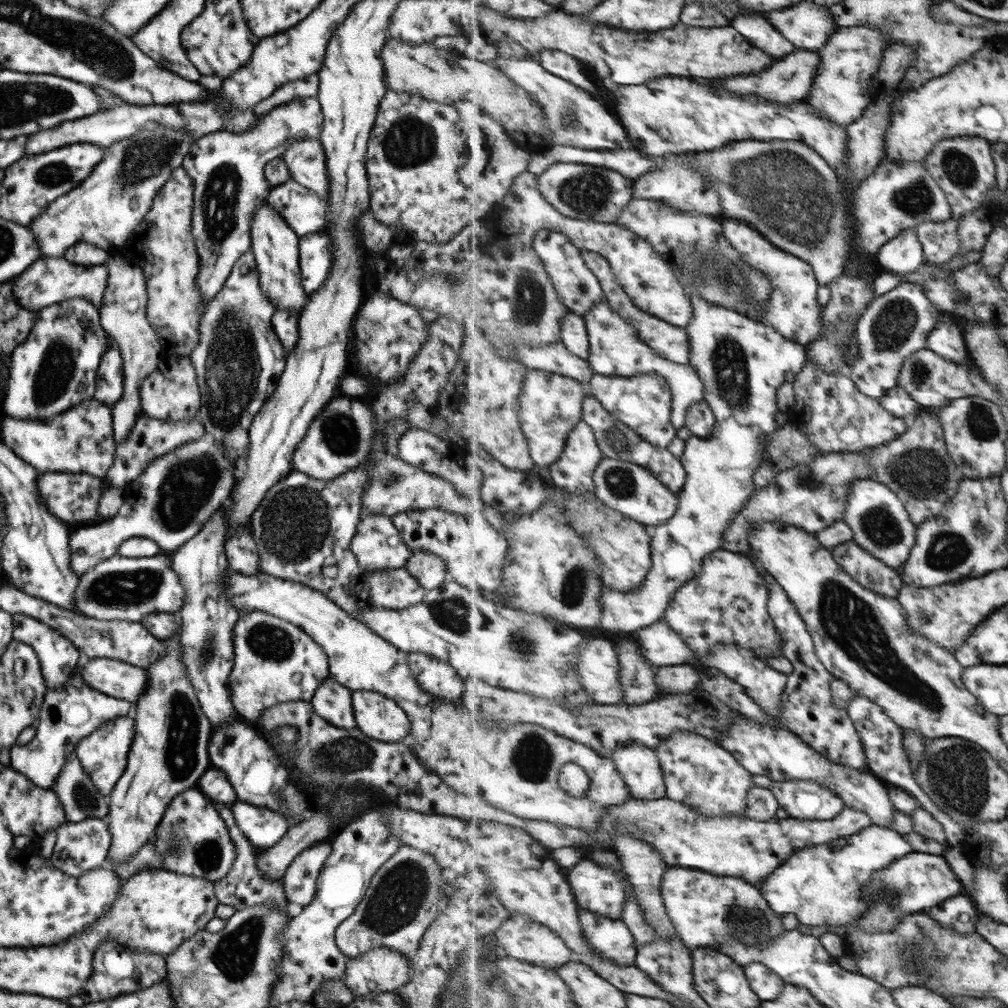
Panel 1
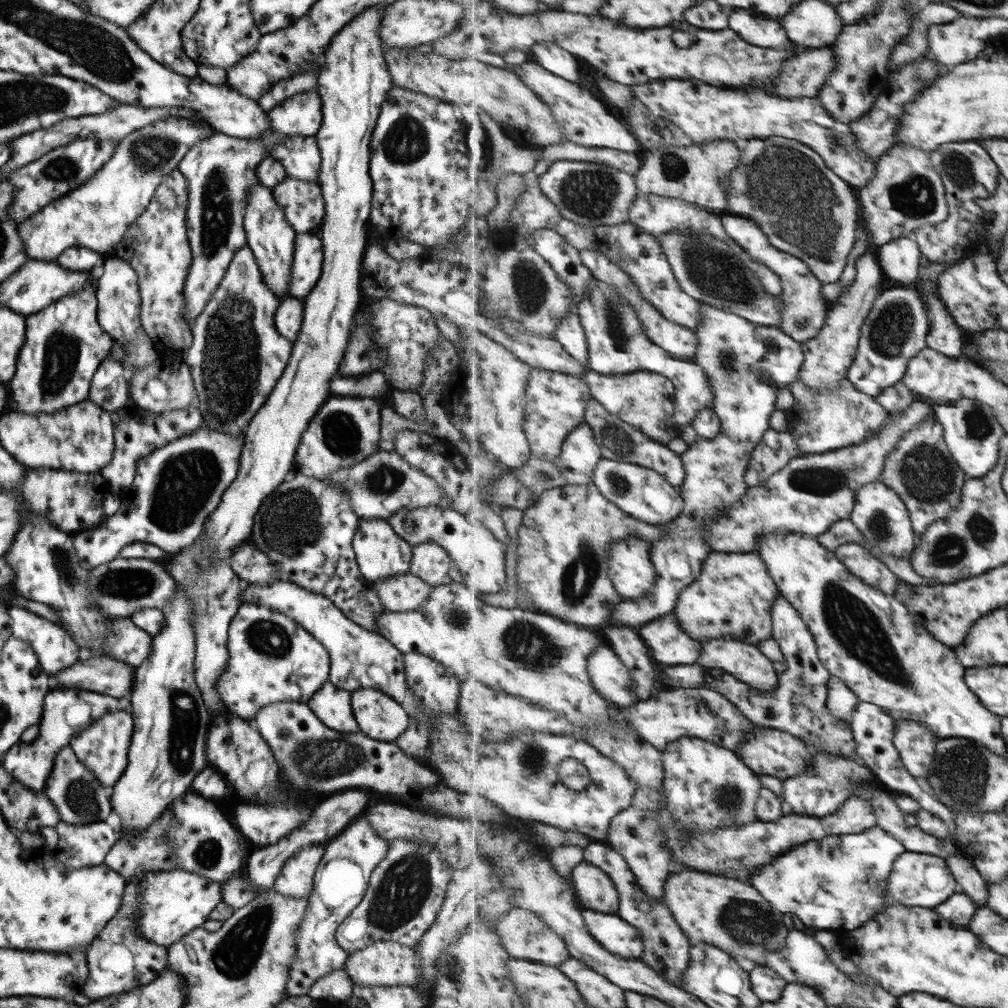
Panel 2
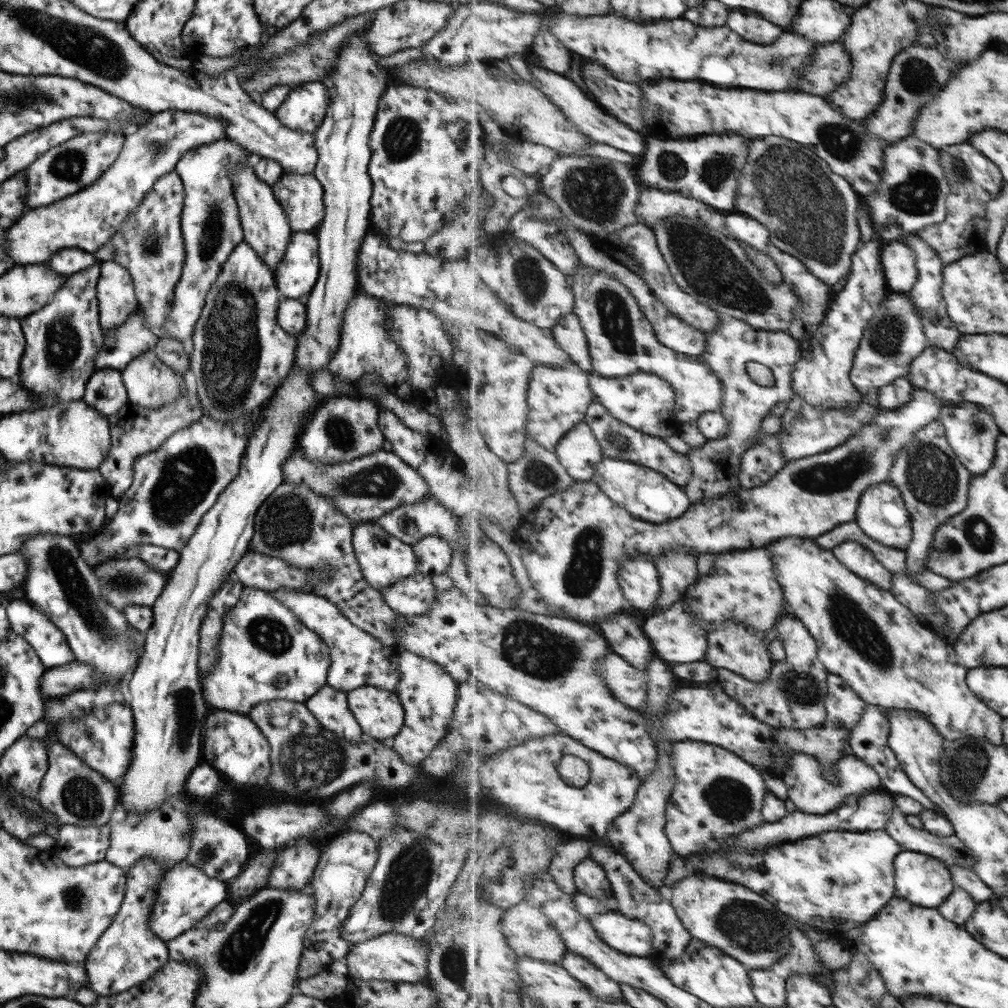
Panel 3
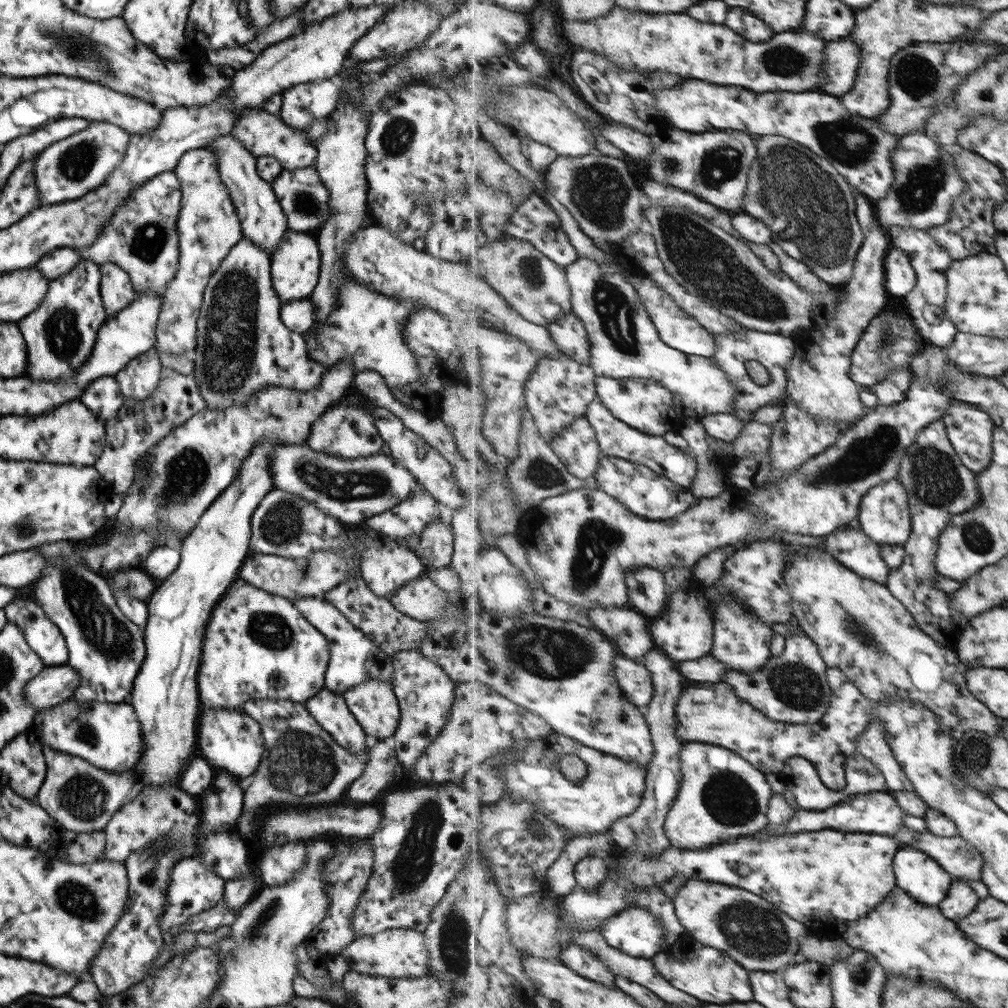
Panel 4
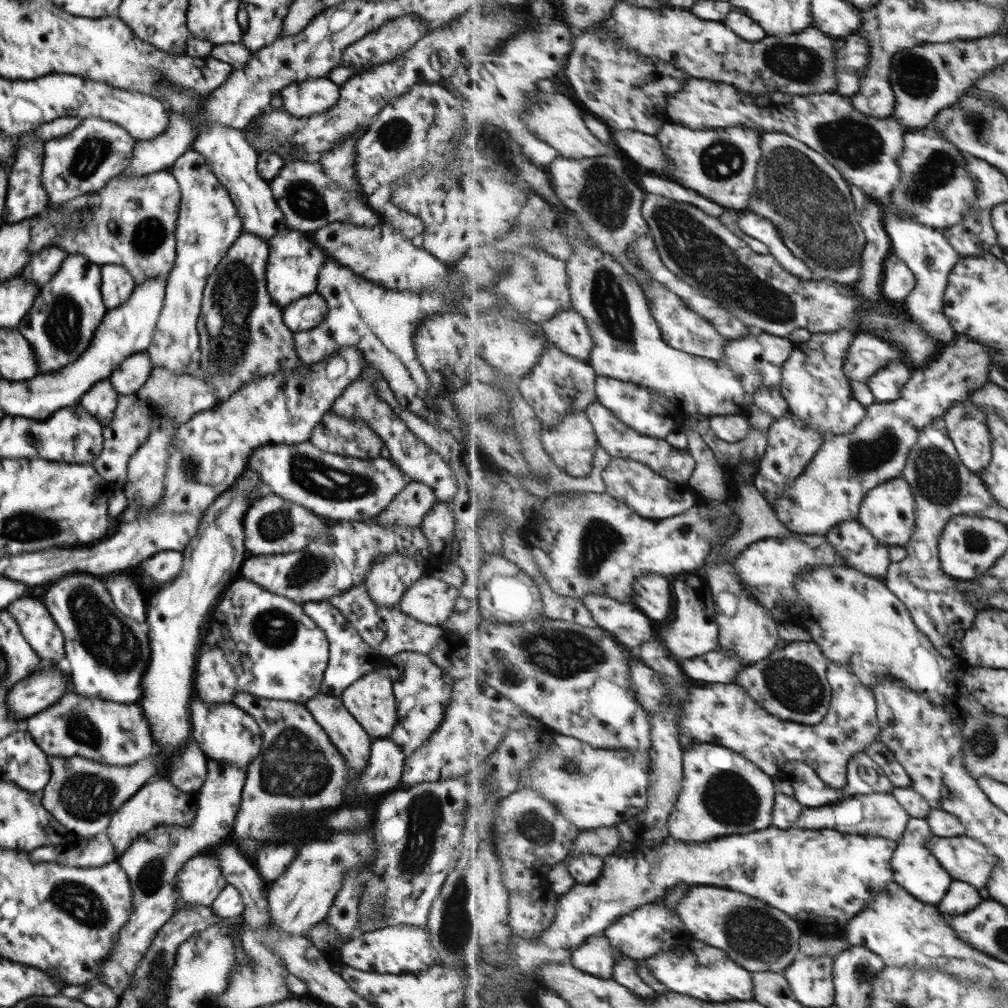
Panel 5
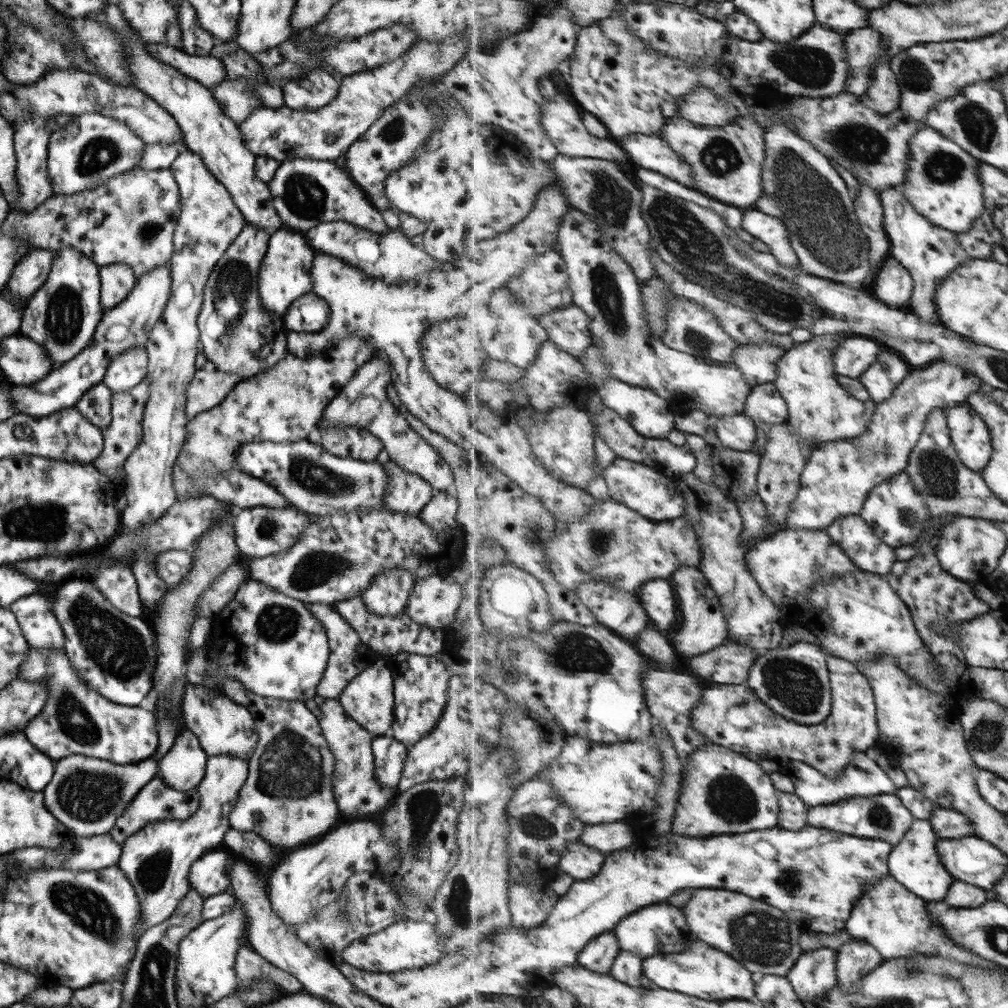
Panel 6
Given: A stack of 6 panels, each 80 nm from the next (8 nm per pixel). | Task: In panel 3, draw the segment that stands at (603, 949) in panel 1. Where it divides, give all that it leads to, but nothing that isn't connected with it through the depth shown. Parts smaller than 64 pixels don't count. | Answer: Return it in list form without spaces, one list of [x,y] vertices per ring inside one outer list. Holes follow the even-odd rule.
[[[609,912],[590,918],[597,934],[609,946],[623,954],[636,957],[648,957],[653,946],[653,931],[648,924],[640,920],[627,918],[623,913]]]

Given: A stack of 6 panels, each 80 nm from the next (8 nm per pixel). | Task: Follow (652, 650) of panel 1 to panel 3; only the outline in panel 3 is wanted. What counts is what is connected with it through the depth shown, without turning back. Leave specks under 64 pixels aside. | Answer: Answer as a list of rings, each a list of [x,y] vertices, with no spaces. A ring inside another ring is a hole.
[[[685,595],[672,608],[656,612],[657,616],[651,614],[647,617],[649,620],[643,622],[643,626],[645,626],[643,629],[652,642],[654,650],[657,652],[657,657],[667,660],[670,664],[671,662],[683,664],[683,662],[703,661],[708,652],[708,634],[701,628],[702,622],[695,622],[695,618],[691,618],[687,612],[689,612],[688,601]]]

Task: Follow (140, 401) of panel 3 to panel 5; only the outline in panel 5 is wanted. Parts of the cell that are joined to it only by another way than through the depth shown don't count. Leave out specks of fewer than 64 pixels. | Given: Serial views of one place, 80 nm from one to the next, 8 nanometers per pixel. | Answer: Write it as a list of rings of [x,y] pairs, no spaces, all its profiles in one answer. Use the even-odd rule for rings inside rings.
[[[145,350],[125,358],[117,368],[113,369],[107,380],[118,396],[131,395],[143,387],[152,369],[148,352]]]

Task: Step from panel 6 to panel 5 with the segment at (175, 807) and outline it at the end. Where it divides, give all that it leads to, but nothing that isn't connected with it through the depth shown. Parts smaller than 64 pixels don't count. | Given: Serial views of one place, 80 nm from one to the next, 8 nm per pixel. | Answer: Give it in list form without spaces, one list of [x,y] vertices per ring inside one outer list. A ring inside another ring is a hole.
[[[165,778],[158,782],[147,783],[140,789],[137,789],[136,794],[129,798],[115,814],[109,819],[109,824],[105,829],[109,844],[117,854],[115,858],[128,849],[130,842],[135,838],[139,838],[142,834],[148,834],[157,826],[189,826],[195,817],[196,809],[198,808],[197,792],[187,793],[177,790]]]

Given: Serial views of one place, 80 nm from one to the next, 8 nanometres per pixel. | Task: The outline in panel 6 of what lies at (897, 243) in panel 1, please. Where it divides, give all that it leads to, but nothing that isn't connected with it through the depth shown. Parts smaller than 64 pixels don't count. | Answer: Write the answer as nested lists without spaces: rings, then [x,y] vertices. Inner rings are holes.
[[[889,257],[875,276],[872,285],[872,295],[887,306],[910,306],[914,294],[914,278],[899,260]]]

